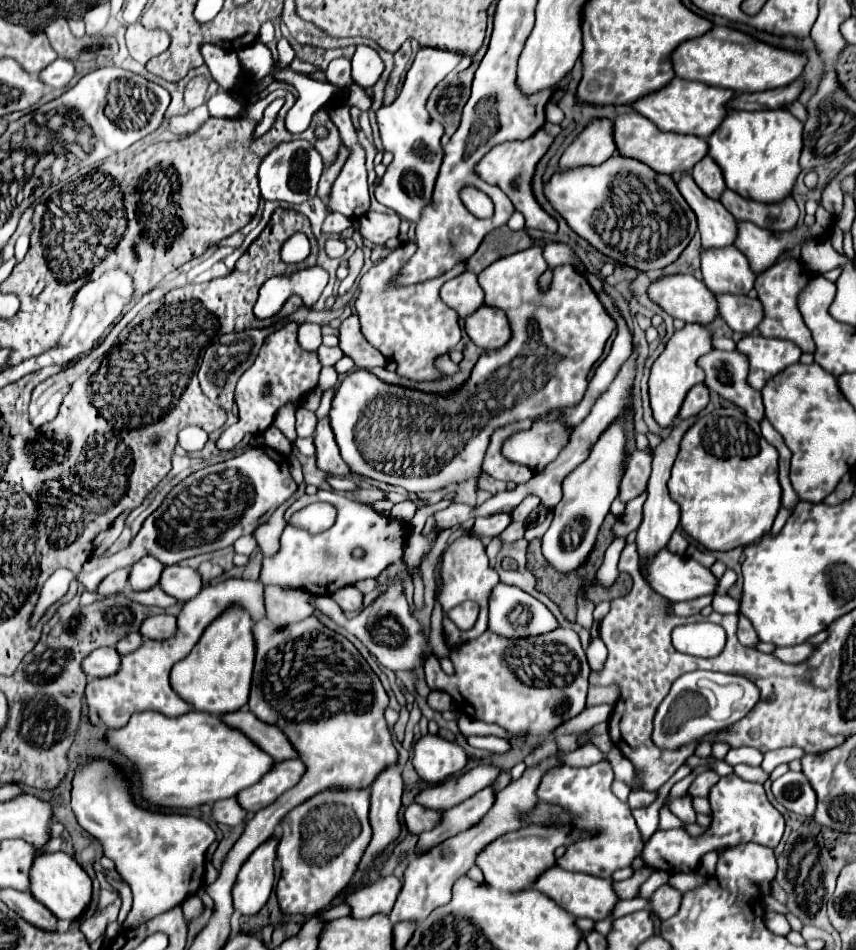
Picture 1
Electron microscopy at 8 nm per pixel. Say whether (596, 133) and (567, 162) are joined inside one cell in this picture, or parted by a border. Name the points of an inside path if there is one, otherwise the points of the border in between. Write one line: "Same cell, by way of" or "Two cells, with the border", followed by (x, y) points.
Same cell, by way of (578, 156)

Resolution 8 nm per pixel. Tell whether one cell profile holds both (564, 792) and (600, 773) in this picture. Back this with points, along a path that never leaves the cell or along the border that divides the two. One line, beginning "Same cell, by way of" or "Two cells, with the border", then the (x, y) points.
Same cell, by way of (565, 794), (583, 794)

